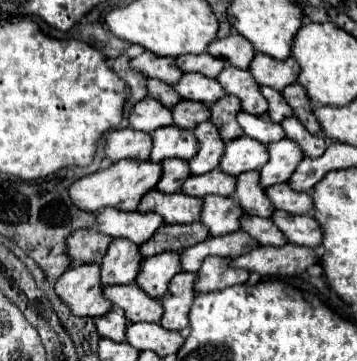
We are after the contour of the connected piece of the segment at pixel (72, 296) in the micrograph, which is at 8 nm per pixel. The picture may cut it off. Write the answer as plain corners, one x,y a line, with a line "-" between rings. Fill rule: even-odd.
76,264
66,270
56,282
56,294
76,316
98,318
112,308
102,294
100,264

